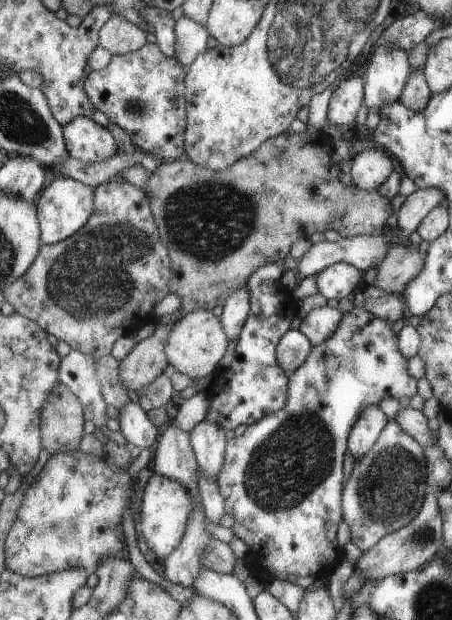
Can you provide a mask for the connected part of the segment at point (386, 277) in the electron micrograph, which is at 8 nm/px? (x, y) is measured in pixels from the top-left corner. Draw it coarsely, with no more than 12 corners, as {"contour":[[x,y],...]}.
{"contour":[[425,246],[387,251],[374,285],[401,294],[425,263]]}

